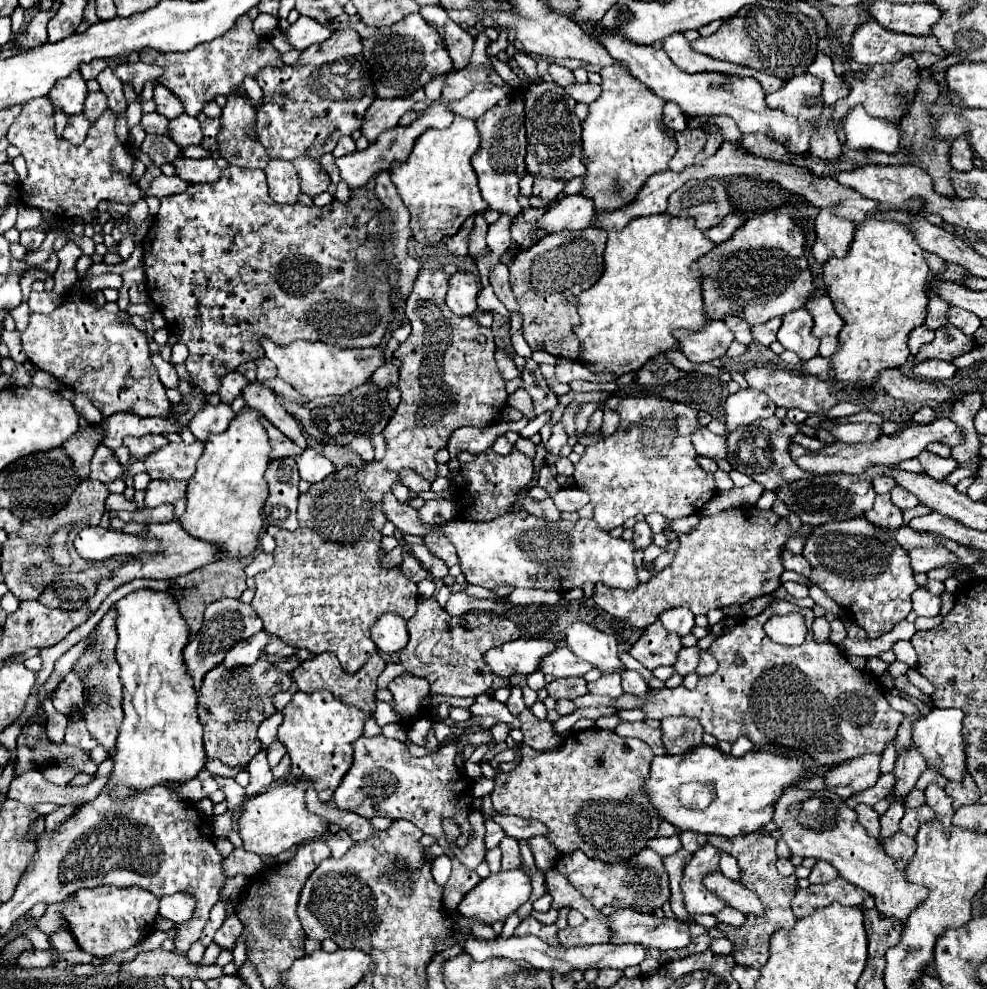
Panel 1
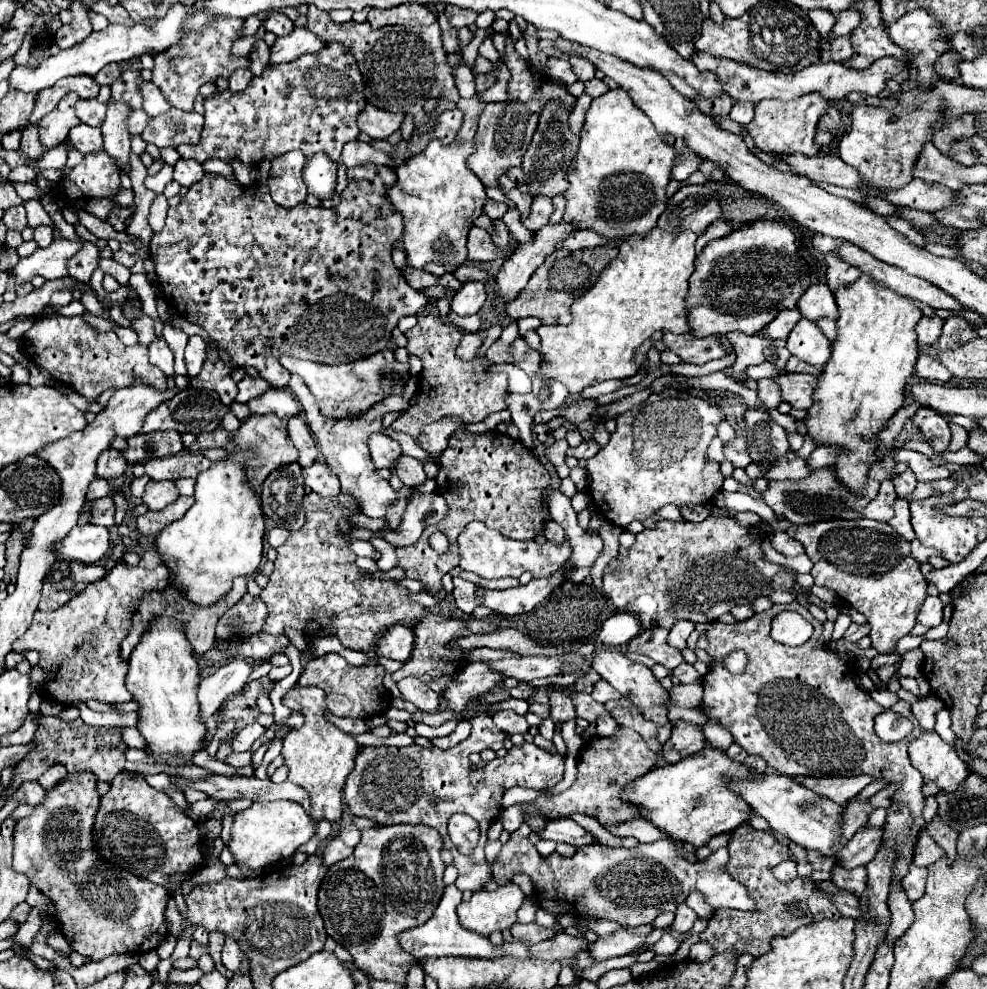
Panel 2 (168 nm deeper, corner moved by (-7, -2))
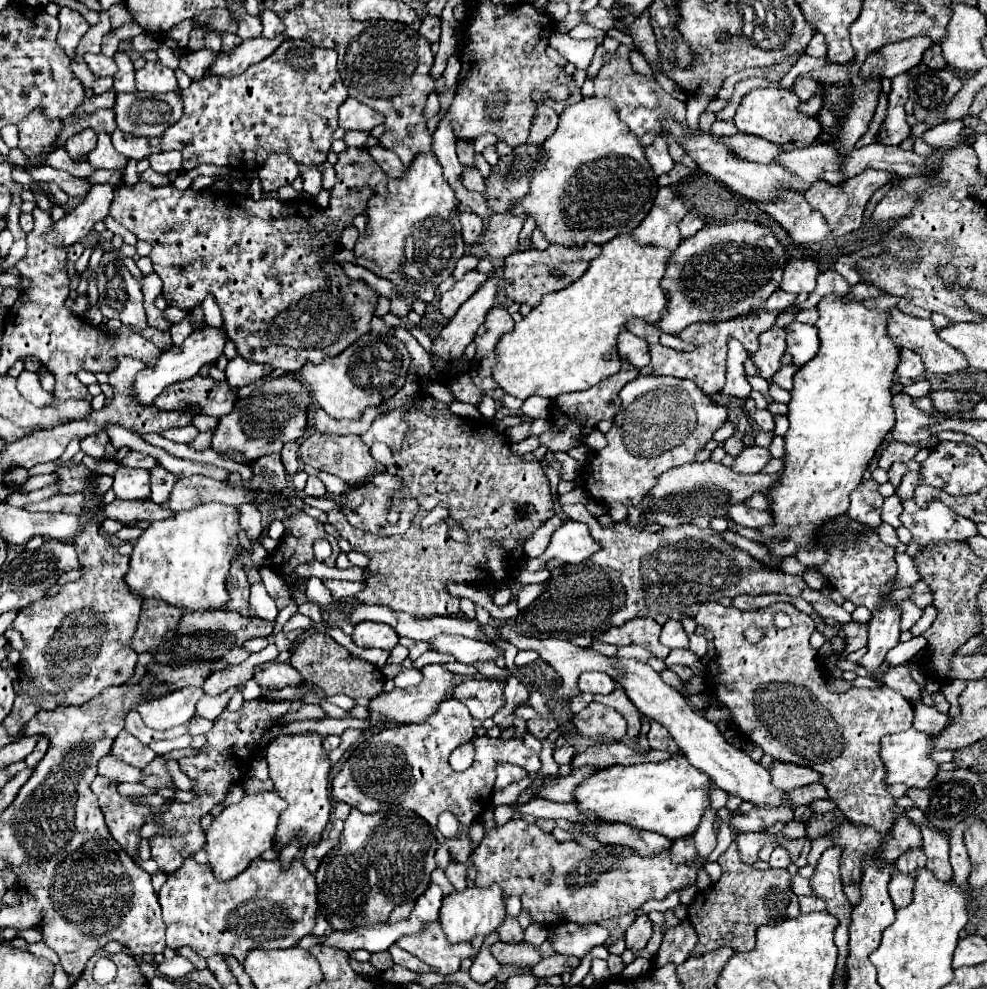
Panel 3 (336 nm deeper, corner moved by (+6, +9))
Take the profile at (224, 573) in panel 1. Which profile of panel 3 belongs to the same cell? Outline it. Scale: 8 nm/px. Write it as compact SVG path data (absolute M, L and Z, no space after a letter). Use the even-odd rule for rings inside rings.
M144 600L138 630L132 640L132 648L136 650L137 654L147 652L156 654L158 642L162 642L164 632L178 626L180 616L182 616L180 608L170 608L170 606L166 606L166 602Z

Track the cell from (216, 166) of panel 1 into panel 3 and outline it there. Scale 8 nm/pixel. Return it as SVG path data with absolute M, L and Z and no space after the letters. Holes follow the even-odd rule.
M174 150L150 154L148 160L150 160L150 168L152 168L154 172L160 172L160 174L170 174L172 170L180 170L180 168L182 168L182 158L180 158L180 154L174 152Z

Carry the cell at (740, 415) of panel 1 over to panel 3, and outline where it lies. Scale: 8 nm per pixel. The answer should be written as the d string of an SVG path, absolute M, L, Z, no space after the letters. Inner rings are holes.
M774 326L768 332L760 334L760 350L752 356L754 364L760 370L764 380L770 380L780 368L780 358L786 350L786 328Z

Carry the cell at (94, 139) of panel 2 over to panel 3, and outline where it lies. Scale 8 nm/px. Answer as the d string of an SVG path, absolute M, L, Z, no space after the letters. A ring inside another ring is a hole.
M86 128L86 130L82 130L82 132L78 132L78 134L74 134L74 136L70 136L66 142L64 142L64 148L66 148L66 152L70 154L70 158L86 158L92 150L94 150L94 146L96 146L96 132L94 130L90 130L90 128Z

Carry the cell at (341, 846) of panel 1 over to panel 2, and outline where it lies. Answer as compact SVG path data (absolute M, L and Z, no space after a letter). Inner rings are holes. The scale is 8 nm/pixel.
M335 837L335 839L331 839L331 841L327 843L327 847L323 849L323 861L325 861L325 865L331 867L333 863L349 857L351 853L353 853L353 847L345 845L339 837Z

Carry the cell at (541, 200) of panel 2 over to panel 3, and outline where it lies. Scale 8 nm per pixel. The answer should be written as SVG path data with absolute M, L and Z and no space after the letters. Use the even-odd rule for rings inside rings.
M510 210L506 214L490 214L488 218L488 224L486 224L486 230L482 232L482 240L480 240L480 246L486 250L488 256L492 258L506 258L510 254L514 254L518 250L518 234L522 230L522 224L524 224L524 218L518 218L518 216L512 216Z

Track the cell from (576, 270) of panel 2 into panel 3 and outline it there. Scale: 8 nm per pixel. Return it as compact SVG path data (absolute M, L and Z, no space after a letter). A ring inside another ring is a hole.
M550 244L548 250L540 252L540 250L524 250L524 252L516 252L510 258L506 258L506 266L504 266L504 284L506 284L506 292L508 298L520 304L530 304L532 308L538 306L540 298L548 292L556 292L562 290L566 286L570 286L574 280L578 280L590 266L590 262L600 254L600 246L596 244L584 244L582 248L568 248L568 246L558 246L558 244Z

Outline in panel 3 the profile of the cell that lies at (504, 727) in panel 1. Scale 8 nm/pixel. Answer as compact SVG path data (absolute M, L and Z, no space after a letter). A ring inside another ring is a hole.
M508 676L508 678L506 678L504 694L506 694L506 706L494 716L494 722L496 722L496 724L500 724L506 716L510 716L512 710L514 710L514 706L520 704L522 700L526 700L526 698L530 696L530 690L526 688L526 684L524 684L520 678Z

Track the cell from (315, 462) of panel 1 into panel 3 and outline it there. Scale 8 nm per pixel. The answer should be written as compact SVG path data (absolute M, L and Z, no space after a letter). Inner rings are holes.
M308 476L308 482L306 482L304 492L308 496L324 496L326 494L326 486L316 476Z

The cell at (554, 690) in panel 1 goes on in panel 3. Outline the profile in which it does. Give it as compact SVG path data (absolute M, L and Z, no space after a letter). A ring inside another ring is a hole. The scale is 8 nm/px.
M536 718L536 720L530 720L530 722L528 722L526 732L532 734L532 736L536 736L538 740L542 740L542 738L546 738L546 736L548 736L552 730L556 730L556 728L558 728L558 724L556 724L554 718L550 718L550 720Z

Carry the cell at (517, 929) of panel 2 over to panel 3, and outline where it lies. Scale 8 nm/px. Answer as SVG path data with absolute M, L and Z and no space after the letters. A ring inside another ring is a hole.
M506 918L504 924L498 928L498 934L500 934L500 940L502 940L502 942L514 944L514 942L520 942L520 940L522 940L524 930L520 928L520 924L518 924L516 918Z

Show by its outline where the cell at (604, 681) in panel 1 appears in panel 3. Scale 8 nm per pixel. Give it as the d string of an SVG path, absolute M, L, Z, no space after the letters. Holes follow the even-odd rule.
M584 672L578 684L582 692L590 692L590 694L610 694L616 688L616 682L602 672Z

